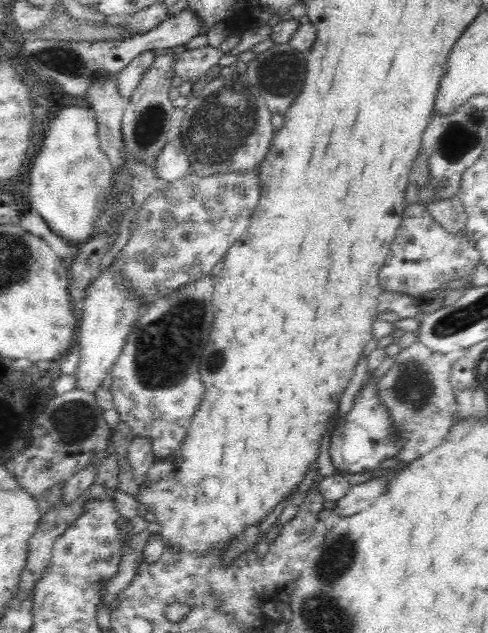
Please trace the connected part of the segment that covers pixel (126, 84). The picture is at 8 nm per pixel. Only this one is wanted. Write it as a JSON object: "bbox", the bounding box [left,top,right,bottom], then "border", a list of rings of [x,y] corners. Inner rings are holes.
{"bbox":[116,51,155,101],"border":[[[147,51],[133,59],[127,67],[123,67],[117,73],[116,84],[119,91],[119,96],[123,101],[129,101],[136,91],[137,87],[141,85],[141,79],[149,72],[155,61],[155,53]]]}

